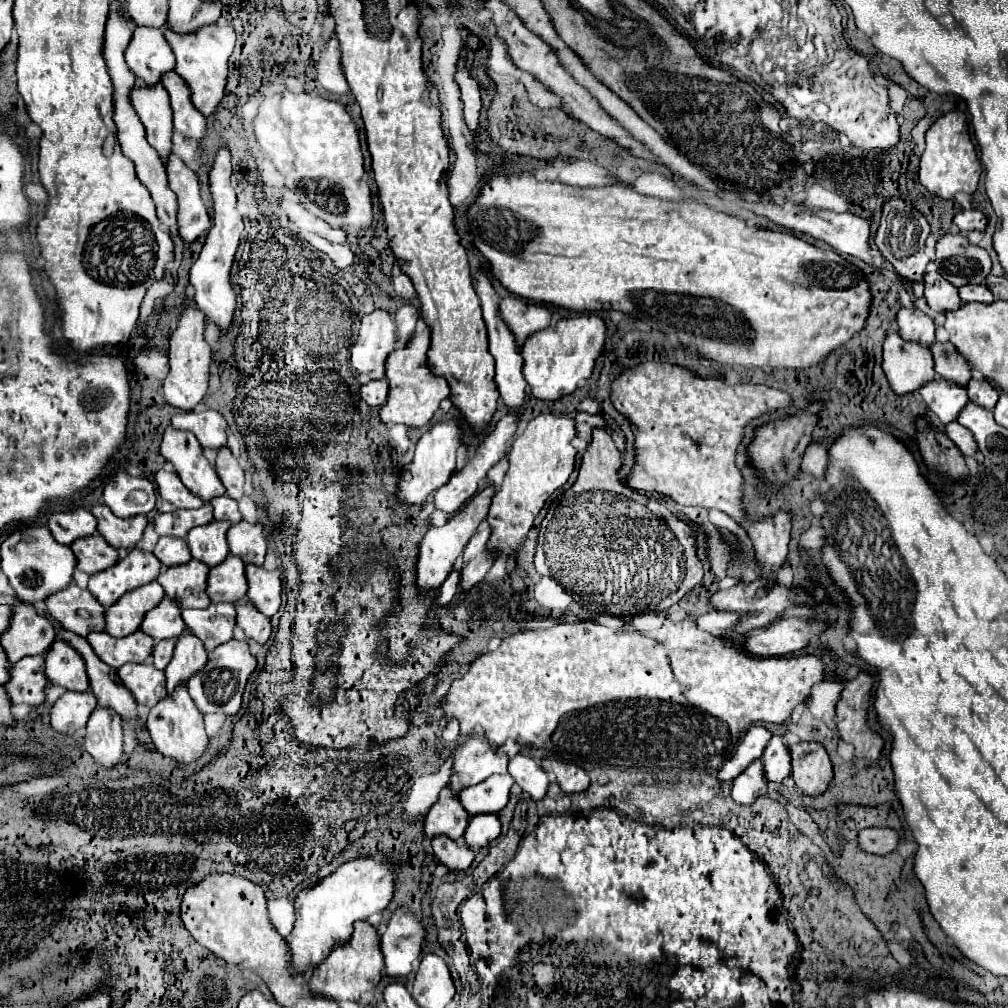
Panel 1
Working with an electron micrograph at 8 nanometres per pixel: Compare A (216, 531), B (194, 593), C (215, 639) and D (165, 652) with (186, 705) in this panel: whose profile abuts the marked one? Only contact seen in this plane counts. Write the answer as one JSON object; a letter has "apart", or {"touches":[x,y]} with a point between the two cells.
{"A":"apart","B":"apart","C":"apart","D":"apart"}

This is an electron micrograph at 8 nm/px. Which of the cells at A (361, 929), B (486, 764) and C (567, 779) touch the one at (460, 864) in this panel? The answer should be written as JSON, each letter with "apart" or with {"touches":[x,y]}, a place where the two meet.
{"A":"apart","B":"apart","C":"apart"}

